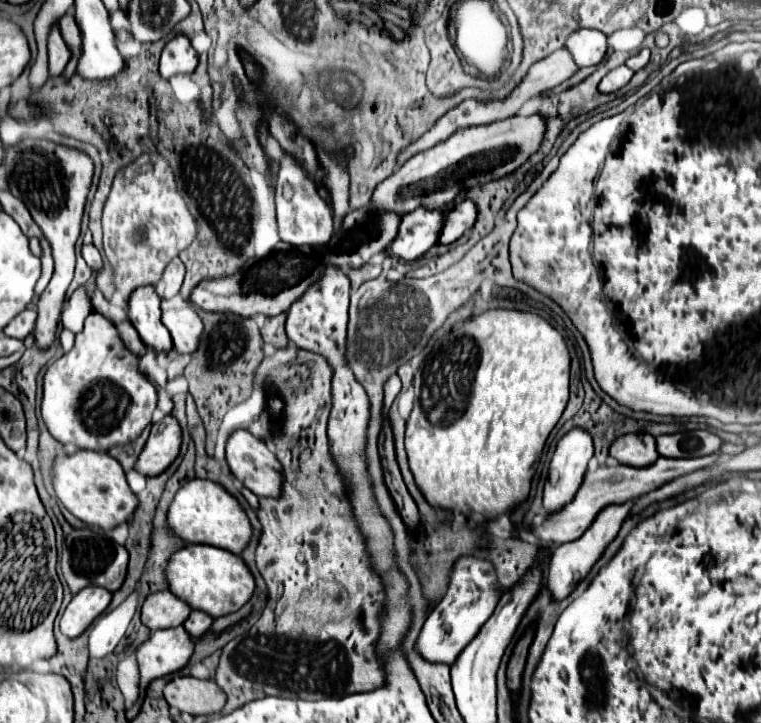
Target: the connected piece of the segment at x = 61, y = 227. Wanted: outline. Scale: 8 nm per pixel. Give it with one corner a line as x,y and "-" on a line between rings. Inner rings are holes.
21,140
13,146
5,148
5,170
7,170
7,184
13,196
19,196
23,204
29,208
33,220
41,228
43,236
51,244
51,254
55,260
55,270
51,282
47,284
45,292
37,304
37,324
33,330
35,344
39,348
49,348
57,334
61,306
65,302
65,292
73,280
75,268
75,242
81,234
81,218
85,210
85,200
93,180
93,160
69,146
61,146
49,140

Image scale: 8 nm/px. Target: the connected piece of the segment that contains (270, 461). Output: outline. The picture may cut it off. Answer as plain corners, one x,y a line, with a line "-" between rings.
237,430
229,436
227,464
255,496
281,496
281,462
251,432

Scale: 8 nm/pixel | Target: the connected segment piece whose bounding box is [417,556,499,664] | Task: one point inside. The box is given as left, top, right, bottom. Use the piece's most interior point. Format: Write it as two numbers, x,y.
470,599

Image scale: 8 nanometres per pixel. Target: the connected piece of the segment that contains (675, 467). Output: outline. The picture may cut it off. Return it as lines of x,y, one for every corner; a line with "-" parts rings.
711,454
711,456
701,456
701,458
681,458
681,460
661,456
655,464
647,466
647,468
631,468
631,466
619,464
615,468
605,466
605,468
597,468
595,472
587,472
575,500
569,502
561,512
545,516
543,524
539,528
535,528
533,534
537,536
537,540
541,544
553,544
553,546
577,540
591,526
597,512
601,512
601,508
607,508
609,504
623,504
625,500
637,500
639,496
657,490
659,486
663,486
669,480
675,480
679,476
685,476
689,472
715,464
719,458
721,458
721,454

